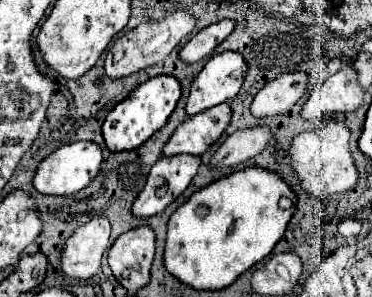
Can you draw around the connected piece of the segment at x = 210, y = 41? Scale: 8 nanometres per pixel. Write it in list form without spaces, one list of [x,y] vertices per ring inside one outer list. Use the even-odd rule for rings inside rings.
[[[221,20],[221,22],[215,22],[207,28],[203,28],[201,32],[197,32],[179,52],[179,58],[185,62],[185,64],[195,64],[203,58],[207,58],[215,46],[219,42],[223,42],[229,34],[233,32],[233,20]]]

